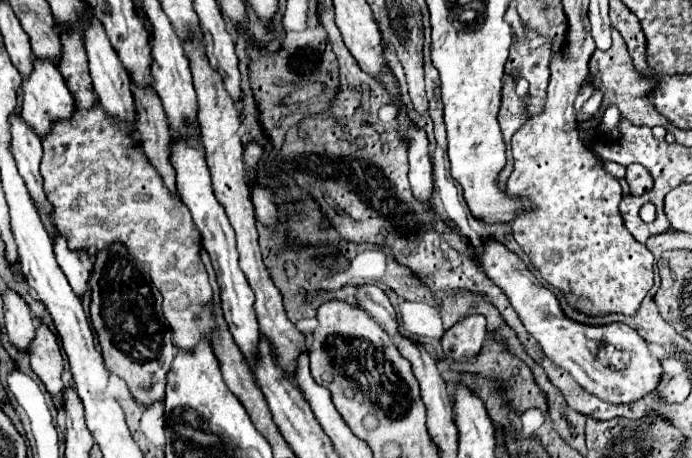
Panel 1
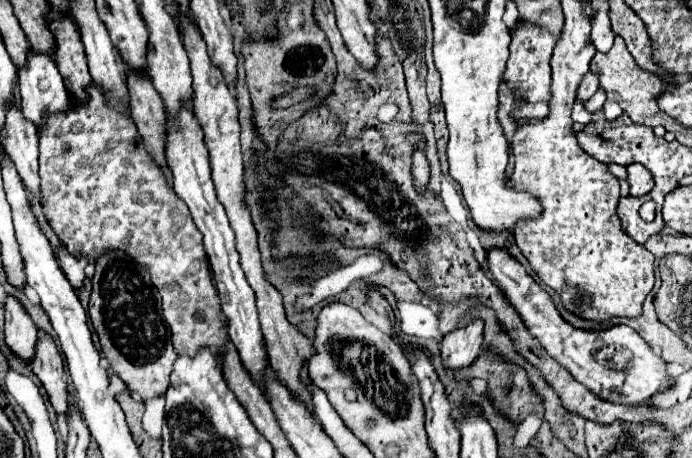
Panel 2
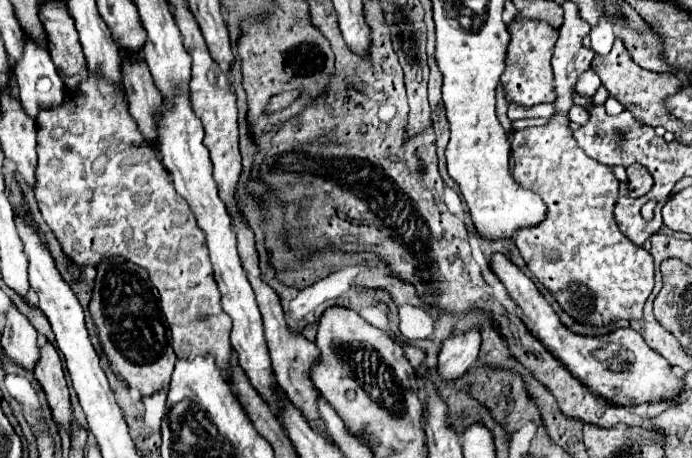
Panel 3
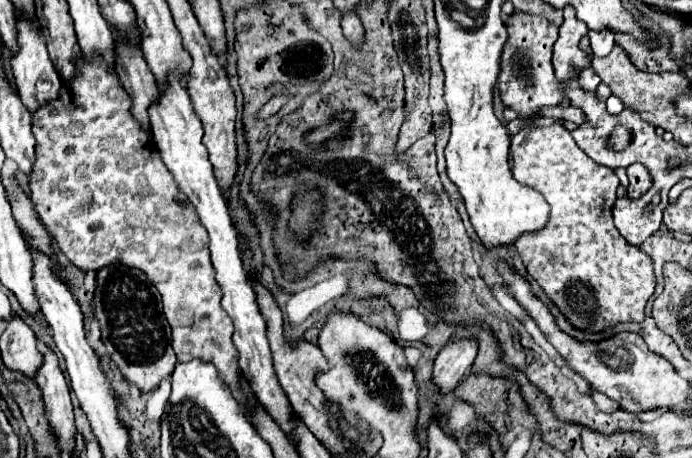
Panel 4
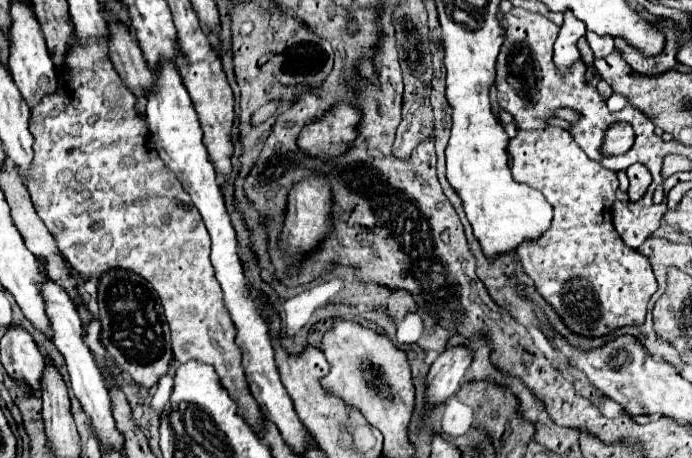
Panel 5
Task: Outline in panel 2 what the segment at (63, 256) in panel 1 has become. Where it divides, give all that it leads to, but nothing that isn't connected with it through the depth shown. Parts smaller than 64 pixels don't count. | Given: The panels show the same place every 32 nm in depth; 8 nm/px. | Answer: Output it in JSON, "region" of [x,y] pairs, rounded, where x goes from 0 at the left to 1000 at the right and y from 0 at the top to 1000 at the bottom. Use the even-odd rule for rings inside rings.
{"region":[[[87,537],[87,546],[84,546],[84,572],[87,572],[92,598],[98,603],[101,620],[107,629],[118,629],[118,616],[124,607],[121,585],[127,581],[127,568],[110,568],[107,559],[98,559],[98,550],[92,550],[92,537]]]}

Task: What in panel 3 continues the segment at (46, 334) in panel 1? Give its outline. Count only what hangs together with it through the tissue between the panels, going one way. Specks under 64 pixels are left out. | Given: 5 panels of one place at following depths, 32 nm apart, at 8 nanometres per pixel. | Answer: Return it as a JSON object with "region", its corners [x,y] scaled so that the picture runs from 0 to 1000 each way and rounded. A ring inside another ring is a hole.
{"region":[[[66,747],[61,755],[58,773],[61,777],[58,777],[58,795],[52,795],[49,825],[58,834],[58,843],[66,860],[66,878],[75,900],[75,917],[81,921],[84,934],[92,934],[95,948],[101,948],[107,908],[104,908],[104,886],[101,886],[98,838],[95,838],[92,808],[90,808],[90,786],[72,747]]]}

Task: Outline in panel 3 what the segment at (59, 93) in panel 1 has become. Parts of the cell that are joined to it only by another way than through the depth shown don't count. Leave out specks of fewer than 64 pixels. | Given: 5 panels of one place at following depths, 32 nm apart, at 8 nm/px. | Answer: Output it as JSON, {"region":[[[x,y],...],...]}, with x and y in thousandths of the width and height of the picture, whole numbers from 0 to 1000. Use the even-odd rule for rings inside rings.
{"region":[[[35,70],[35,109],[32,122],[17,140],[20,153],[20,170],[26,183],[26,205],[29,205],[29,223],[35,231],[35,240],[40,240],[43,258],[52,258],[52,249],[64,236],[75,236],[75,231],[87,231],[92,218],[92,179],[81,153],[81,144],[75,140],[69,109],[55,96],[43,74]]]}

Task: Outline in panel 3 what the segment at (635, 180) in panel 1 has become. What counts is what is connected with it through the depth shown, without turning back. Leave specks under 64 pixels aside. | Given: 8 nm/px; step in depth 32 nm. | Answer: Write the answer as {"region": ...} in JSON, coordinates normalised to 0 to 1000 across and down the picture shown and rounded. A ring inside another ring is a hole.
{"region":[[[913,358],[905,371],[908,371],[908,415],[910,415],[908,428],[913,428],[913,432],[931,428],[942,410],[939,376],[925,358]]]}

